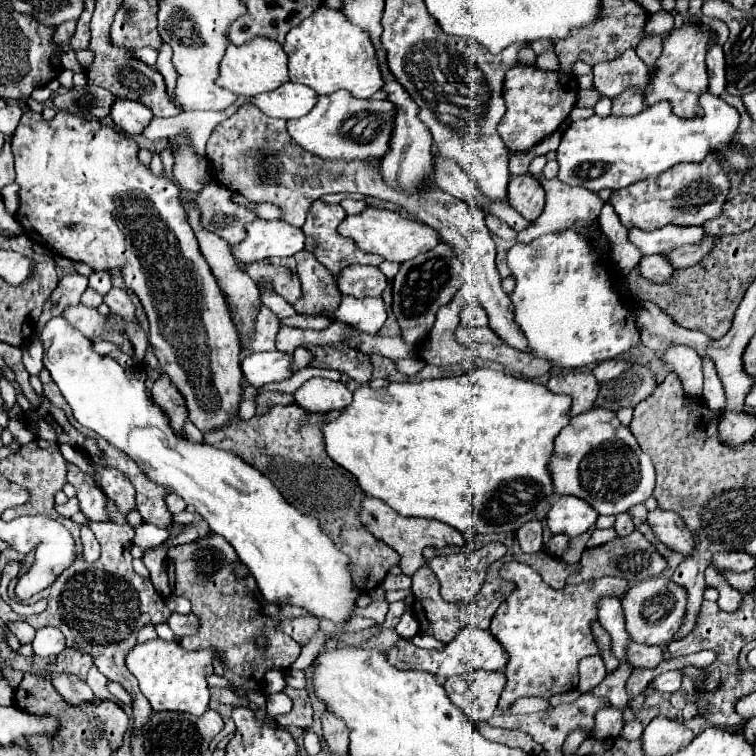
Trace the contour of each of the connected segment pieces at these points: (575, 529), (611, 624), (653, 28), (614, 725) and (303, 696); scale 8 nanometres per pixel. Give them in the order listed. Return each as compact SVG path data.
M559 496L547 512L547 526L553 534L579 536L595 524L597 516L599 514L585 500L573 496Z
M603 596L597 600L597 616L601 626L609 632L613 640L613 654L625 662L625 642L629 642L629 634L625 634L623 618L621 618L621 604L617 596Z
M659 10L659 12L649 16L649 20L645 24L645 30L643 30L643 36L645 38L651 36L651 34L661 36L661 34L667 34L671 30L673 30L673 16L669 12L665 12L665 10Z
M605 706L597 710L595 714L595 726L593 726L593 736L597 740L609 740L617 738L619 732L623 730L625 720L623 720L623 708L617 706Z
M285 686L283 692L293 700L293 710L289 714L277 716L277 722L281 726L299 726L299 728L310 728L313 723L313 709L311 701L305 690L297 690L291 686Z

